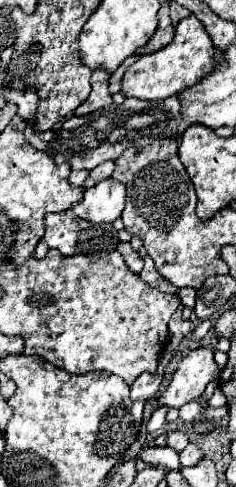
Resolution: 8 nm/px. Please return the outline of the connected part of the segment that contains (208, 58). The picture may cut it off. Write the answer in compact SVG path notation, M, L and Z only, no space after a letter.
M188 16L176 26L174 40L162 50L146 56L138 56L138 60L124 72L122 78L122 94L126 98L140 100L162 100L168 96L178 96L184 88L196 84L214 62L214 44L206 34L202 22L198 18Z

